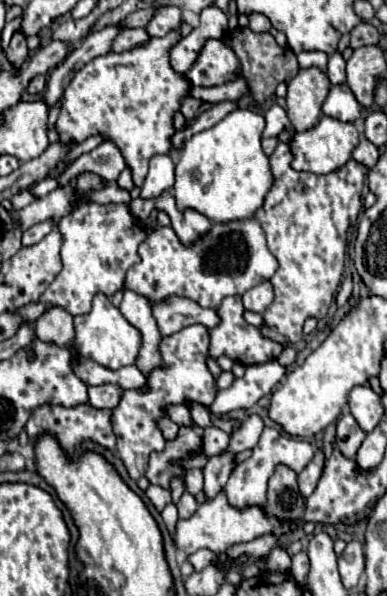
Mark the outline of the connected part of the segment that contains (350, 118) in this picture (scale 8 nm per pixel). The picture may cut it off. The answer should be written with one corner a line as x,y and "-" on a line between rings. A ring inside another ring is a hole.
340,84
330,88
322,112
340,122
356,122
362,116
362,106
354,98
354,94
350,94
350,88
346,84

